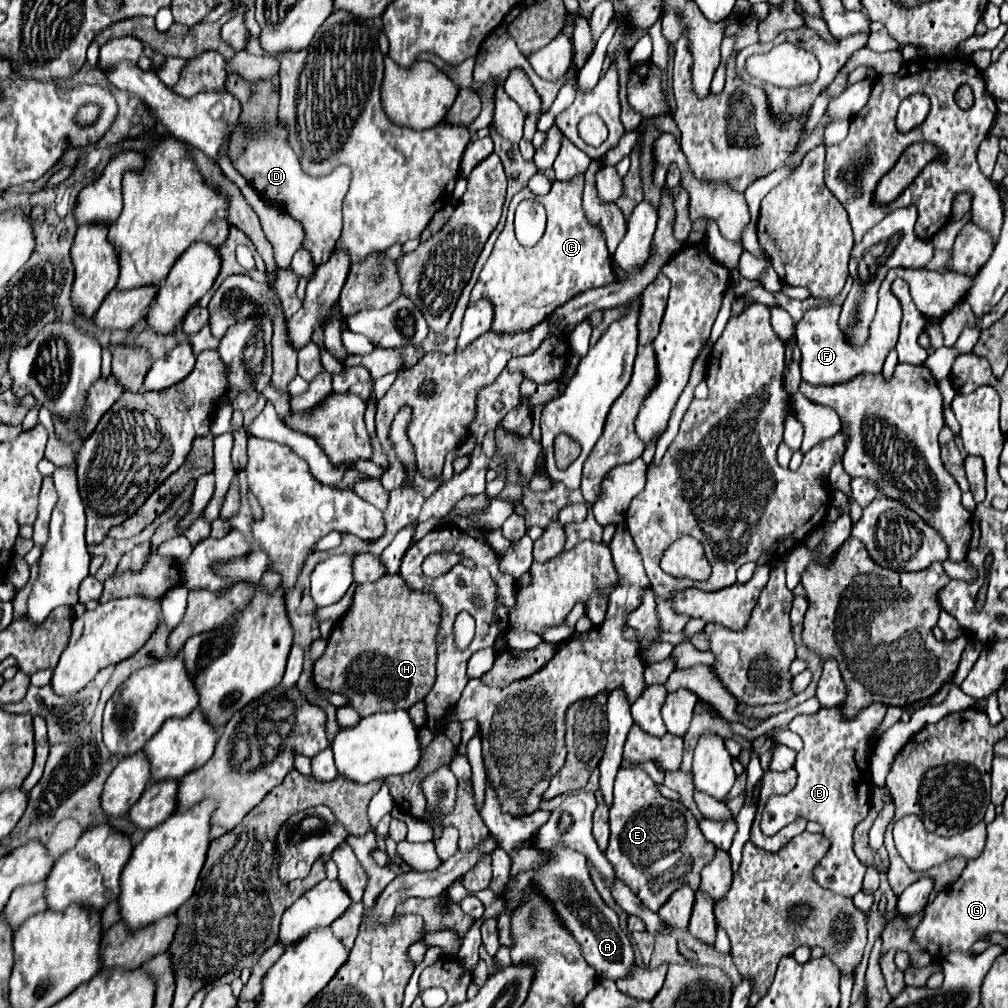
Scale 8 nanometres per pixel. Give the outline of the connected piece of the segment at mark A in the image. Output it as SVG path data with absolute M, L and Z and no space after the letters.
M554 850L554 854L556 854L554 860L536 866L536 870L530 870L528 874L520 874L514 884L510 882L504 898L510 902L510 906L516 906L526 886L530 884L538 886L540 890L544 890L544 894L548 894L548 898L552 898L552 902L556 902L556 910L560 910L560 918L564 918L568 930L576 934L576 940L582 946L582 954L586 962L598 972L600 978L620 980L630 976L632 968L636 968L634 948L626 932L620 928L616 912L610 906L606 906L600 894L596 892L588 874L586 858L574 850Z

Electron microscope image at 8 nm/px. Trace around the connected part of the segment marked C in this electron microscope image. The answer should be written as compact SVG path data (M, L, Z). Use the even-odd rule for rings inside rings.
M576 176L568 182L556 180L550 192L544 196L534 196L528 188L524 188L512 198L508 206L506 226L500 232L494 250L484 264L470 296L470 302L490 300L494 308L492 330L496 330L498 334L530 332L576 294L618 282L610 264L610 252L606 248L604 236L600 234L600 230L590 226L582 212L582 190L584 176ZM526 198L538 200L548 214L544 238L532 248L524 248L518 244L512 226L514 210Z

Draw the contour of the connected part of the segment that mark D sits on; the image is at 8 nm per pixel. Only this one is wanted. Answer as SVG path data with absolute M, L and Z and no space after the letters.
M276 126L274 134L250 138L246 152L238 160L232 160L232 164L258 190L262 198L278 204L304 226L306 236L302 246L312 252L316 266L320 266L332 256L336 238L340 236L340 226L342 226L340 206L342 206L344 194L348 192L348 182L350 182L348 168L334 168L324 178L308 176L300 168L300 162L294 150L288 146L282 126Z

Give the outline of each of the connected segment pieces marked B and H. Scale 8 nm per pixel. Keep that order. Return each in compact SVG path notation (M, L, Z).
M870 704L854 720L842 720L838 708L820 708L816 714L798 714L790 722L790 730L800 734L804 748L796 756L798 784L792 794L772 796L762 814L762 828L773 836L796 818L814 820L822 826L822 834L830 840L830 850L822 864L814 868L814 880L836 894L854 896L862 888L866 866L852 850L854 826L868 816L870 810L870 758L876 746L876 730L886 714L886 704Z
M398 574L360 584L348 612L332 628L326 652L314 664L316 686L344 694L360 716L408 710L434 686L438 622L436 596L410 590Z

